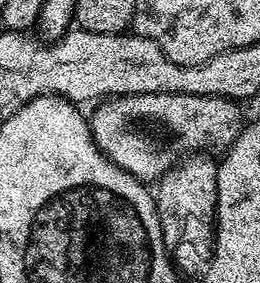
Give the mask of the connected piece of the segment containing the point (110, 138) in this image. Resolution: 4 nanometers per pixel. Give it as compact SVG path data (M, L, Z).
M123 94L109 96L88 119L101 153L140 182L156 183L190 152L224 151L239 136L241 110L232 98L190 94Z

